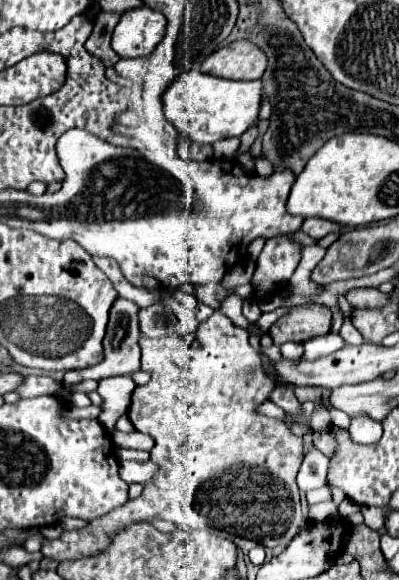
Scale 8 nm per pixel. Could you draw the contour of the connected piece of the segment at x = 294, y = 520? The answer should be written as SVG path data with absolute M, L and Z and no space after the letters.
M215 311L209 319L199 324L195 335L200 343L199 349L189 349L177 335L141 339L141 369L151 373L151 381L147 385L135 387L129 405L129 419L137 431L155 439L151 459L161 469L159 477L145 485L139 498L129 499L125 505L109 511L103 517L97 517L87 527L63 531L59 539L45 539L41 549L45 557L51 555L53 559L63 561L97 555L99 551L107 549L109 537L125 529L125 525L135 521L151 521L153 518L167 519L177 527L189 529L221 529L229 535L245 537L265 547L287 545L301 531L301 527L305 527L295 483L303 461L303 439L293 435L285 421L257 415L257 405L267 401L275 383L267 379L259 367L261 357L249 345L247 331L233 325L223 313Z

